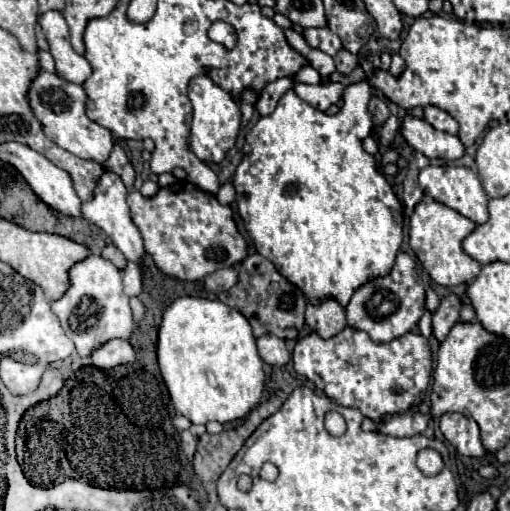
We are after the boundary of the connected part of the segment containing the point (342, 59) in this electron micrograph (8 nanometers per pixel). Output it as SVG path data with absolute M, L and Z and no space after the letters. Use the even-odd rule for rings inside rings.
M342 48L334 57L334 63L339 73L348 75L359 65L359 58Z

